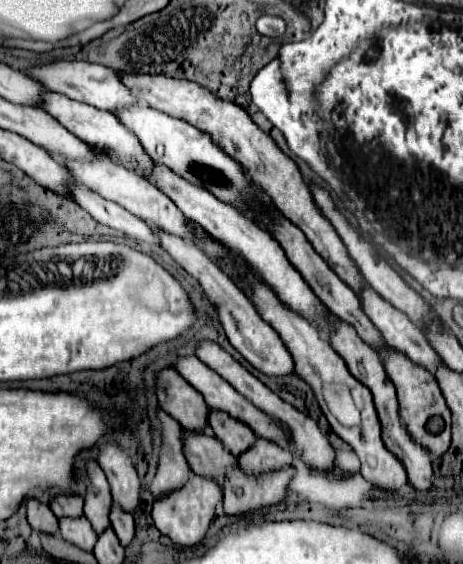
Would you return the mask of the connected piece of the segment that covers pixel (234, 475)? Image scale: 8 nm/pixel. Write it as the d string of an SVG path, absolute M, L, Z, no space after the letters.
M238 466L232 468L224 480L224 512L228 516L268 508L286 498L288 482L294 478L296 468L276 470L264 476L248 476Z

